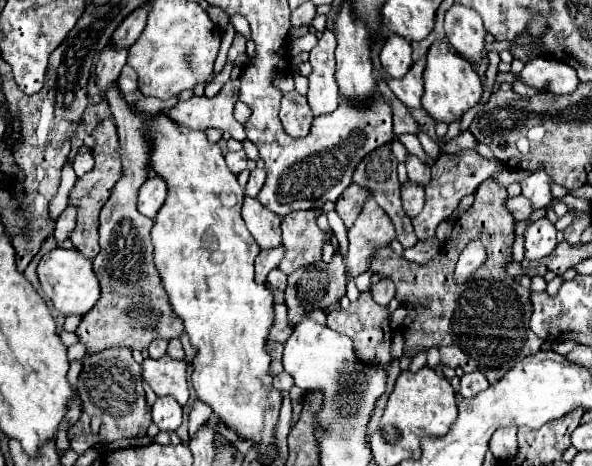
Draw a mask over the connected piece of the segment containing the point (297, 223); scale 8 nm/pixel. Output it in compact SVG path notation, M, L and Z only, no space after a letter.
M317 209L291 211L291 215L283 217L281 229L285 255L279 263L279 269L285 275L321 261L321 247L331 241L331 231L323 231L317 225L317 217Z

